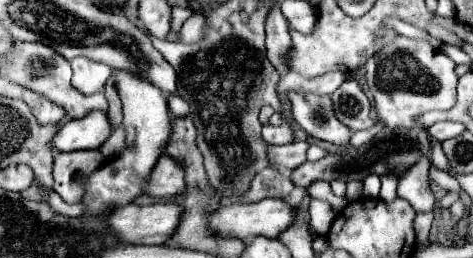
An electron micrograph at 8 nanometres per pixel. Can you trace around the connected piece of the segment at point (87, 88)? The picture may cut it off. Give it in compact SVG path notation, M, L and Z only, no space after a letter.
M87 57L71 59L71 67L73 67L73 87L83 95L103 91L107 79L111 77L111 67L107 67L105 63L91 61Z

